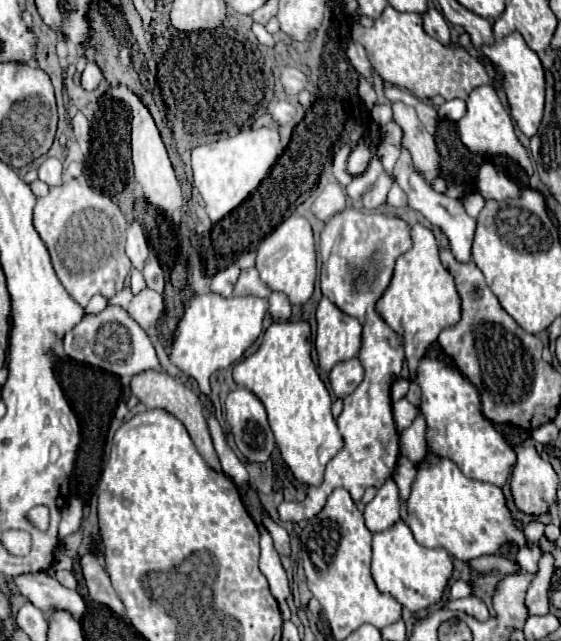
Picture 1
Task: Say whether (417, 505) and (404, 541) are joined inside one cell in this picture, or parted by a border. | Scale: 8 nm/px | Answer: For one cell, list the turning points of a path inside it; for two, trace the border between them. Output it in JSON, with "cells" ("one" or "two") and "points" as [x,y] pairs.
{"cells":"two","points":[[405,522],[410,527],[416,542],[419,542],[426,548],[443,548],[453,558]]}

